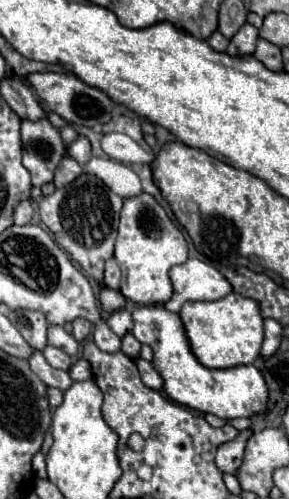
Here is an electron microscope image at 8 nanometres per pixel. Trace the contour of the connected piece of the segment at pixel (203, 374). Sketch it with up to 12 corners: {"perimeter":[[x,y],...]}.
{"perimeter":[[132,311],[170,399],[226,421],[266,411],[254,365],[196,361],[176,313]]}

